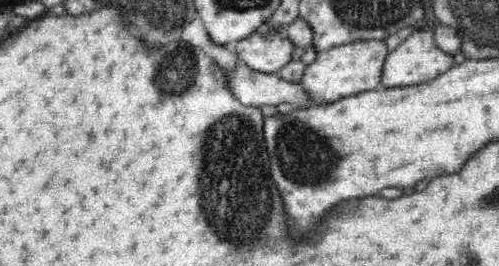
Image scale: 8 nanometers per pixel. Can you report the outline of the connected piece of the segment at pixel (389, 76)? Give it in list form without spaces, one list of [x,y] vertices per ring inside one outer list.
[[[421,26],[387,54],[385,61],[383,61],[383,71],[381,71],[382,79],[380,83],[387,88],[417,85],[436,79],[440,73],[445,73],[453,65],[452,55],[439,50],[435,46],[431,29]]]

